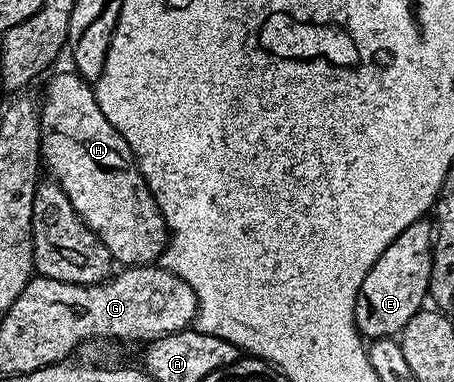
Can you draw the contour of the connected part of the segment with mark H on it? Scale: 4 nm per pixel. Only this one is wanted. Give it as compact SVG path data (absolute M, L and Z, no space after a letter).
M53 72L47 78L48 86L44 89L44 105L42 101L40 109L40 156L43 168L47 172L49 169L52 172L49 174L62 187L62 191L66 191L70 203L74 203L74 211L84 220L86 227L90 227L90 231L94 231L94 235L106 243L113 262L124 267L159 262L170 240L168 228L146 179L136 165L136 156L130 151L126 139L118 135L110 119L102 115L95 88L76 72L67 72Z

